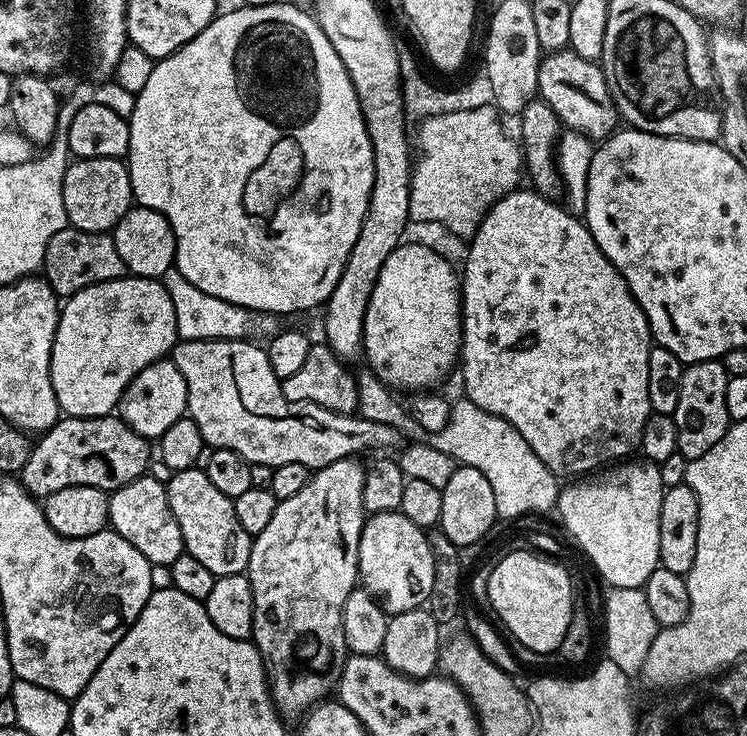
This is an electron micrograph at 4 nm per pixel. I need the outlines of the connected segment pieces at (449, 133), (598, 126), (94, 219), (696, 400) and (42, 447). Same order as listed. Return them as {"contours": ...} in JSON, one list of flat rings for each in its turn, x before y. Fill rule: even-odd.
{"contours":[[[484,104,469,112,458,110,419,121,420,160,418,156,410,190,413,221,441,224,456,236,475,236,488,209,515,185,516,175,522,172,521,149,512,145,499,119,493,105]],[[571,50,549,52,540,62,538,88,539,99,549,104,565,129,585,133,596,142,617,131,616,104,606,86,604,70,597,61,582,58]],[[114,156,73,159,66,170,62,193,69,225,87,232,111,233,134,204,128,165,123,159]],[[723,359,690,364,684,369,682,390,678,390,678,406,671,417,678,430,676,451,688,461,706,454,706,450,710,450,710,446,714,446,714,442,718,442,726,434,730,423,726,410,728,377]],[[115,415,64,416,37,439,20,473,20,481,39,500,72,485,94,486,111,493,147,473,148,444,145,437]]]}

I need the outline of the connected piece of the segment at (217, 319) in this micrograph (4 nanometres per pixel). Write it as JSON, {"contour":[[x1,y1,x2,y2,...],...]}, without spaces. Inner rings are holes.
{"contour":[[172,267,164,277,162,283,166,294,170,294,170,302,174,302,174,314,176,315,176,335,180,340,252,340,260,338,271,338,281,331,277,317,271,312,255,312,252,308,243,308,234,302,222,302,222,298,214,298,214,294,206,294,206,290,198,290,194,282,186,282,176,267]]}

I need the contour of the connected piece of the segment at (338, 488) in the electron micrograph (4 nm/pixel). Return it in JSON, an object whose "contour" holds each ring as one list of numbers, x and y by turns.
{"contour":[[349,458,315,469,294,498,277,503,274,518,270,518,266,530,252,542,246,569,254,594,254,626,250,639,260,651,272,702,284,714,307,713,309,708,329,699,340,683,340,671,346,659,342,610,346,598,358,584,356,555,366,519,362,502,366,468,360,462]]}

